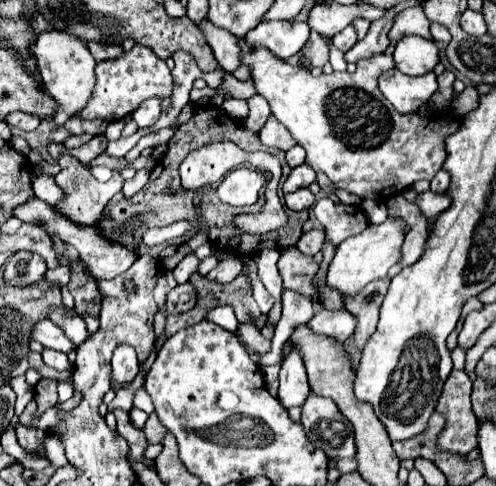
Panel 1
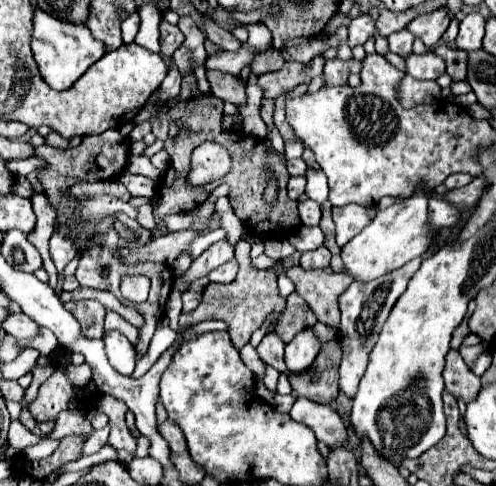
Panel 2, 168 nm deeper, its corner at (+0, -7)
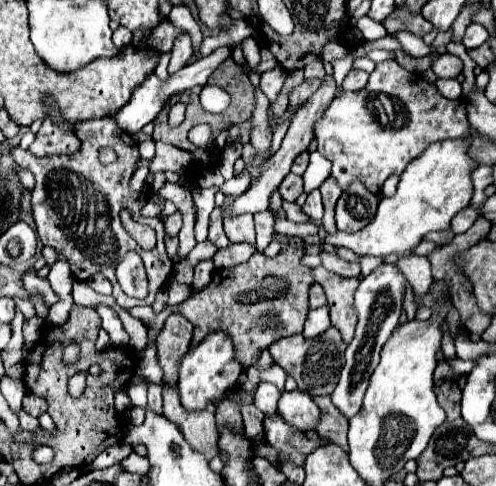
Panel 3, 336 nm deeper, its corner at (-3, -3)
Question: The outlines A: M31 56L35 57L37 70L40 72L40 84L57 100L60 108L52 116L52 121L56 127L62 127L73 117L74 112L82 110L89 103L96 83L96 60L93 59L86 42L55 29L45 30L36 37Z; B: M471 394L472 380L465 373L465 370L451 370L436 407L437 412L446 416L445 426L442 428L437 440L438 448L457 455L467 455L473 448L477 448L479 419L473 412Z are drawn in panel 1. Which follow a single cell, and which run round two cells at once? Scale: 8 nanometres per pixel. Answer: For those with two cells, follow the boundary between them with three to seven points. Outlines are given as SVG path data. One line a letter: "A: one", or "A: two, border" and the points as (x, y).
A: one
B: one

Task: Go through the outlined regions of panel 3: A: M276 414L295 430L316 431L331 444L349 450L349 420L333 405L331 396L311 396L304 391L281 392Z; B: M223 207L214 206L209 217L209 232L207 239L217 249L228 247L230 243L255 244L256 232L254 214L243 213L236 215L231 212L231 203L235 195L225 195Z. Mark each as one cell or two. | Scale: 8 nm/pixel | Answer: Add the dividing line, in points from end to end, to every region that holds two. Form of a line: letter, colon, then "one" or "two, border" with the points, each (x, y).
A: two, border (312, 396), (313, 402), (319, 409), (315, 430)
B: two, border (222, 207), (222, 227), (225, 236), (231, 242)

